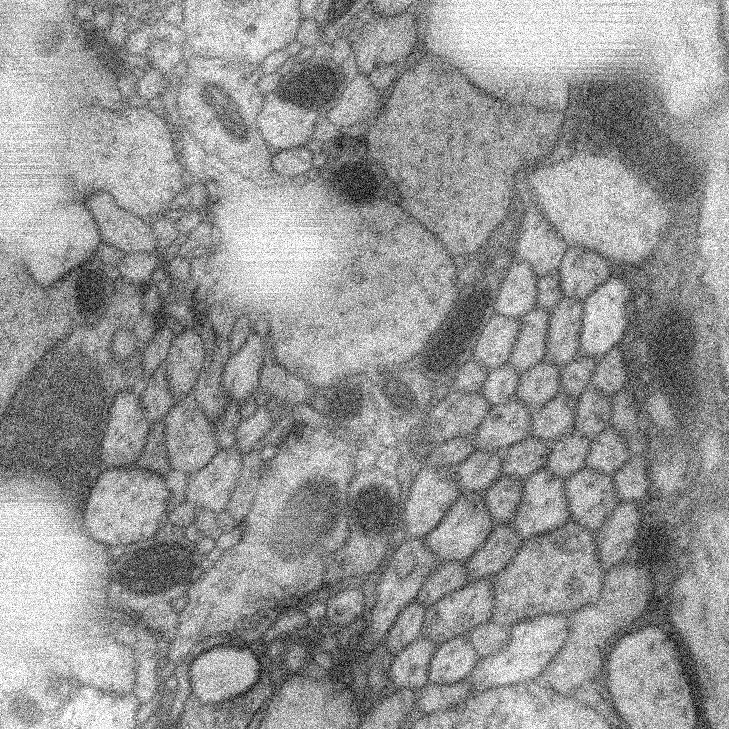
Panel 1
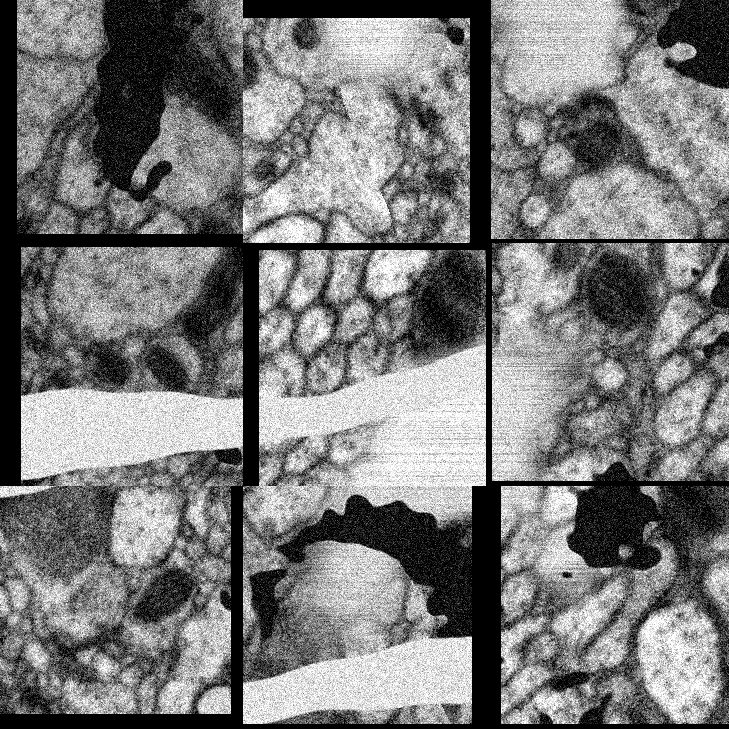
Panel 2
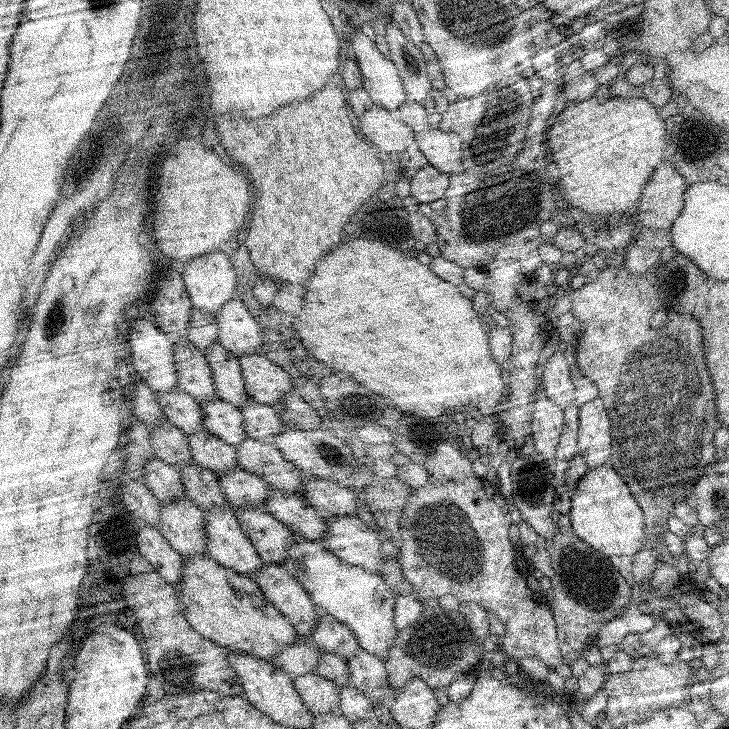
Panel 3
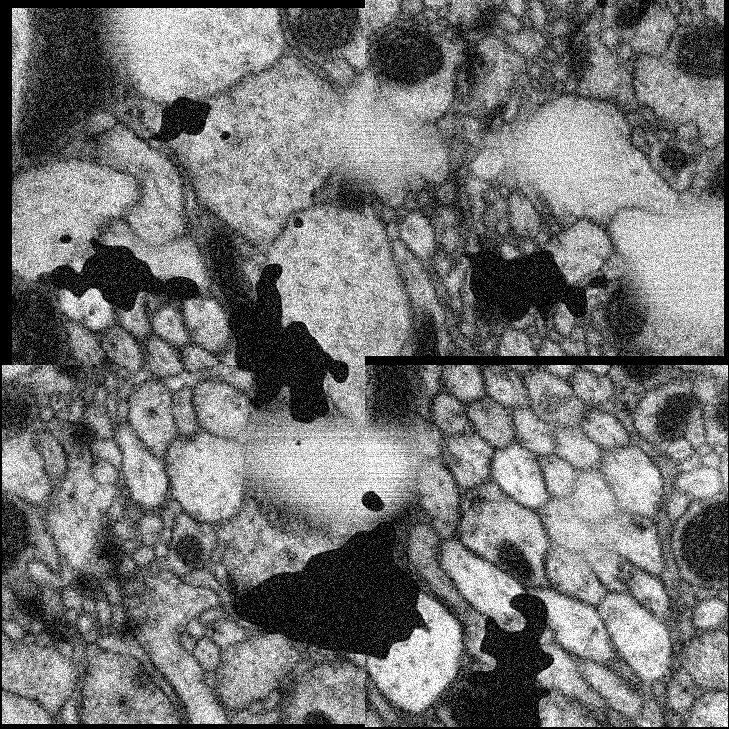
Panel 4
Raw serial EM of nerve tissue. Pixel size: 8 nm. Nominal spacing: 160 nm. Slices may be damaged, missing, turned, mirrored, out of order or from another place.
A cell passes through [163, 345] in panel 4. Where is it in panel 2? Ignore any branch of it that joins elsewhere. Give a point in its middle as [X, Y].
[315, 326]

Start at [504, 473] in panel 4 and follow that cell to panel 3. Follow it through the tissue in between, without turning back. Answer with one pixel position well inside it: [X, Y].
[224, 541]

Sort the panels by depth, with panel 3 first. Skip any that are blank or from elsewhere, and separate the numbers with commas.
3, 1, 2, 4

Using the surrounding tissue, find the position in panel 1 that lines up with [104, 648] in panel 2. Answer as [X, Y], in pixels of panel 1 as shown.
[105, 607]

